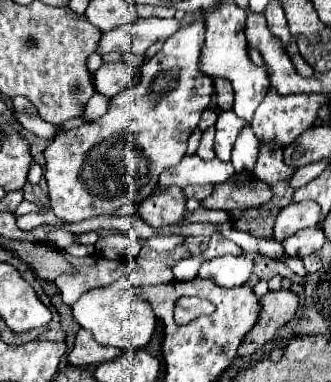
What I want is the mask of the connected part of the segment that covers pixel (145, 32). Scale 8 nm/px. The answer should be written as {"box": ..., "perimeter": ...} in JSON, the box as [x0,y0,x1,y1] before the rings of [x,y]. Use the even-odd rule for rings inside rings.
{"box":[99,18,179,54],"perimeter":[[[139,18],[127,26],[119,26],[111,32],[105,32],[99,40],[99,54],[107,52],[133,52],[133,54],[145,54],[151,44],[157,40],[167,40],[179,30],[179,22],[173,20],[163,20],[163,18]]]}

